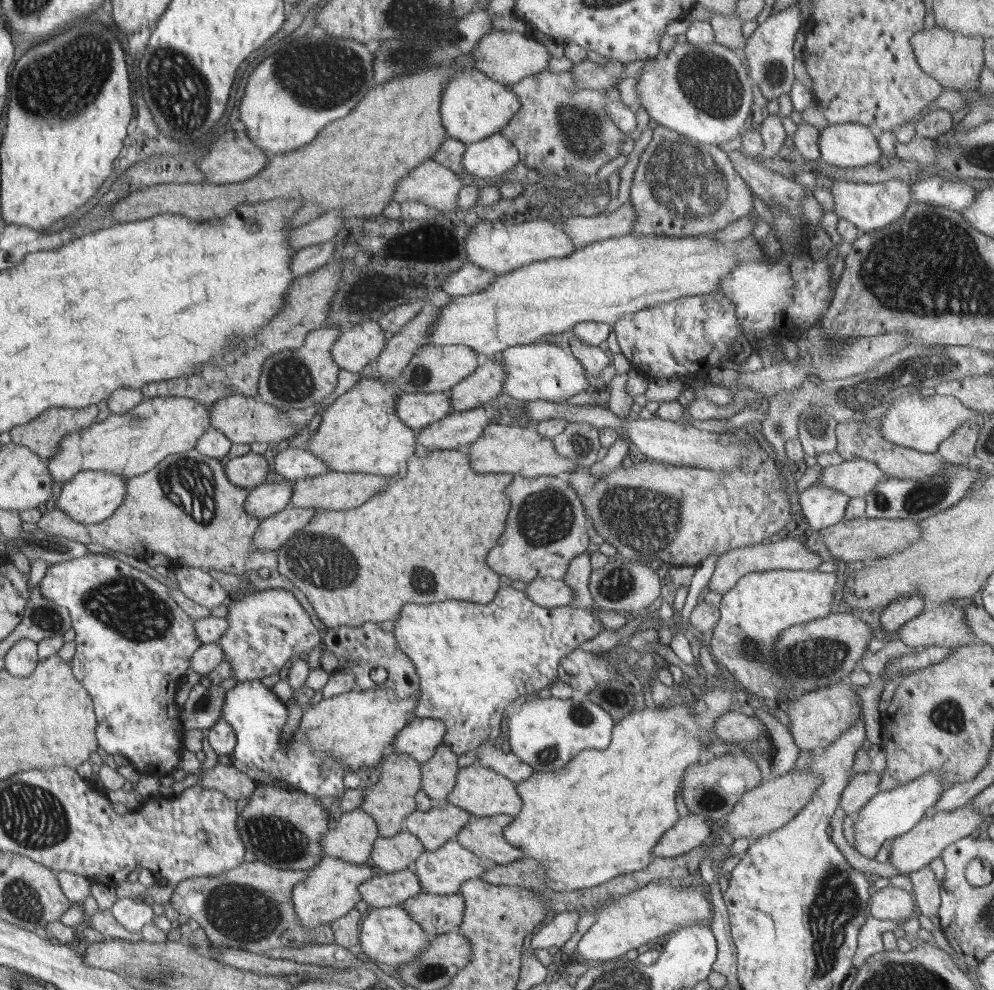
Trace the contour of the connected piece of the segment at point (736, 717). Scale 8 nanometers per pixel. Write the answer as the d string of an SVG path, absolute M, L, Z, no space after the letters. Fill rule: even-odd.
M735 711L722 713L715 720L715 734L722 741L745 742L754 741L761 734L769 736L767 724L758 717L745 716Z

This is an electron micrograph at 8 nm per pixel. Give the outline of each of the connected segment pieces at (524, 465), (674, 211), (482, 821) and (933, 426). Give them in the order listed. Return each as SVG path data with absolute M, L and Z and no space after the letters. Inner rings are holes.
M500 422L488 424L482 436L473 442L468 454L471 466L478 473L512 473L523 477L558 476L564 472L574 472L579 467L555 449L554 438L539 435L537 430L522 427L520 424L502 425Z
M658 130L640 156L630 198L636 210L636 223L630 235L660 238L694 238L718 233L729 224L753 212L753 190L734 170L728 154L714 145L692 141L690 137Z
M494 815L492 817L472 816L469 824L458 831L451 840L460 843L466 850L489 859L497 864L506 864L522 858L522 850L510 846L503 836L503 830L515 818L510 815Z
M920 391L904 393L880 416L882 429L879 431L885 439L917 450L918 452L934 453L939 450L939 444L944 442L961 424L975 420L976 411L967 407L959 398L942 396L938 393L930 396L920 394Z

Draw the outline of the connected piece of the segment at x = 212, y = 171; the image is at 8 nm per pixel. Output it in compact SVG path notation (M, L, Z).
M227 132L216 138L216 142L210 146L207 154L204 154L200 161L200 170L204 172L206 182L213 184L230 184L238 182L248 184L253 177L259 176L268 165L271 164L271 157L268 152L260 150L249 134L244 132Z

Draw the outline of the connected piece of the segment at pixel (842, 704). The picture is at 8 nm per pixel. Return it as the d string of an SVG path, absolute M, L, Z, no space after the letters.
M846 679L843 683L805 692L786 702L785 712L792 722L792 727L788 730L793 734L796 744L802 751L818 750L830 746L835 738L849 730L861 718L859 698L853 693L852 687L850 680Z

